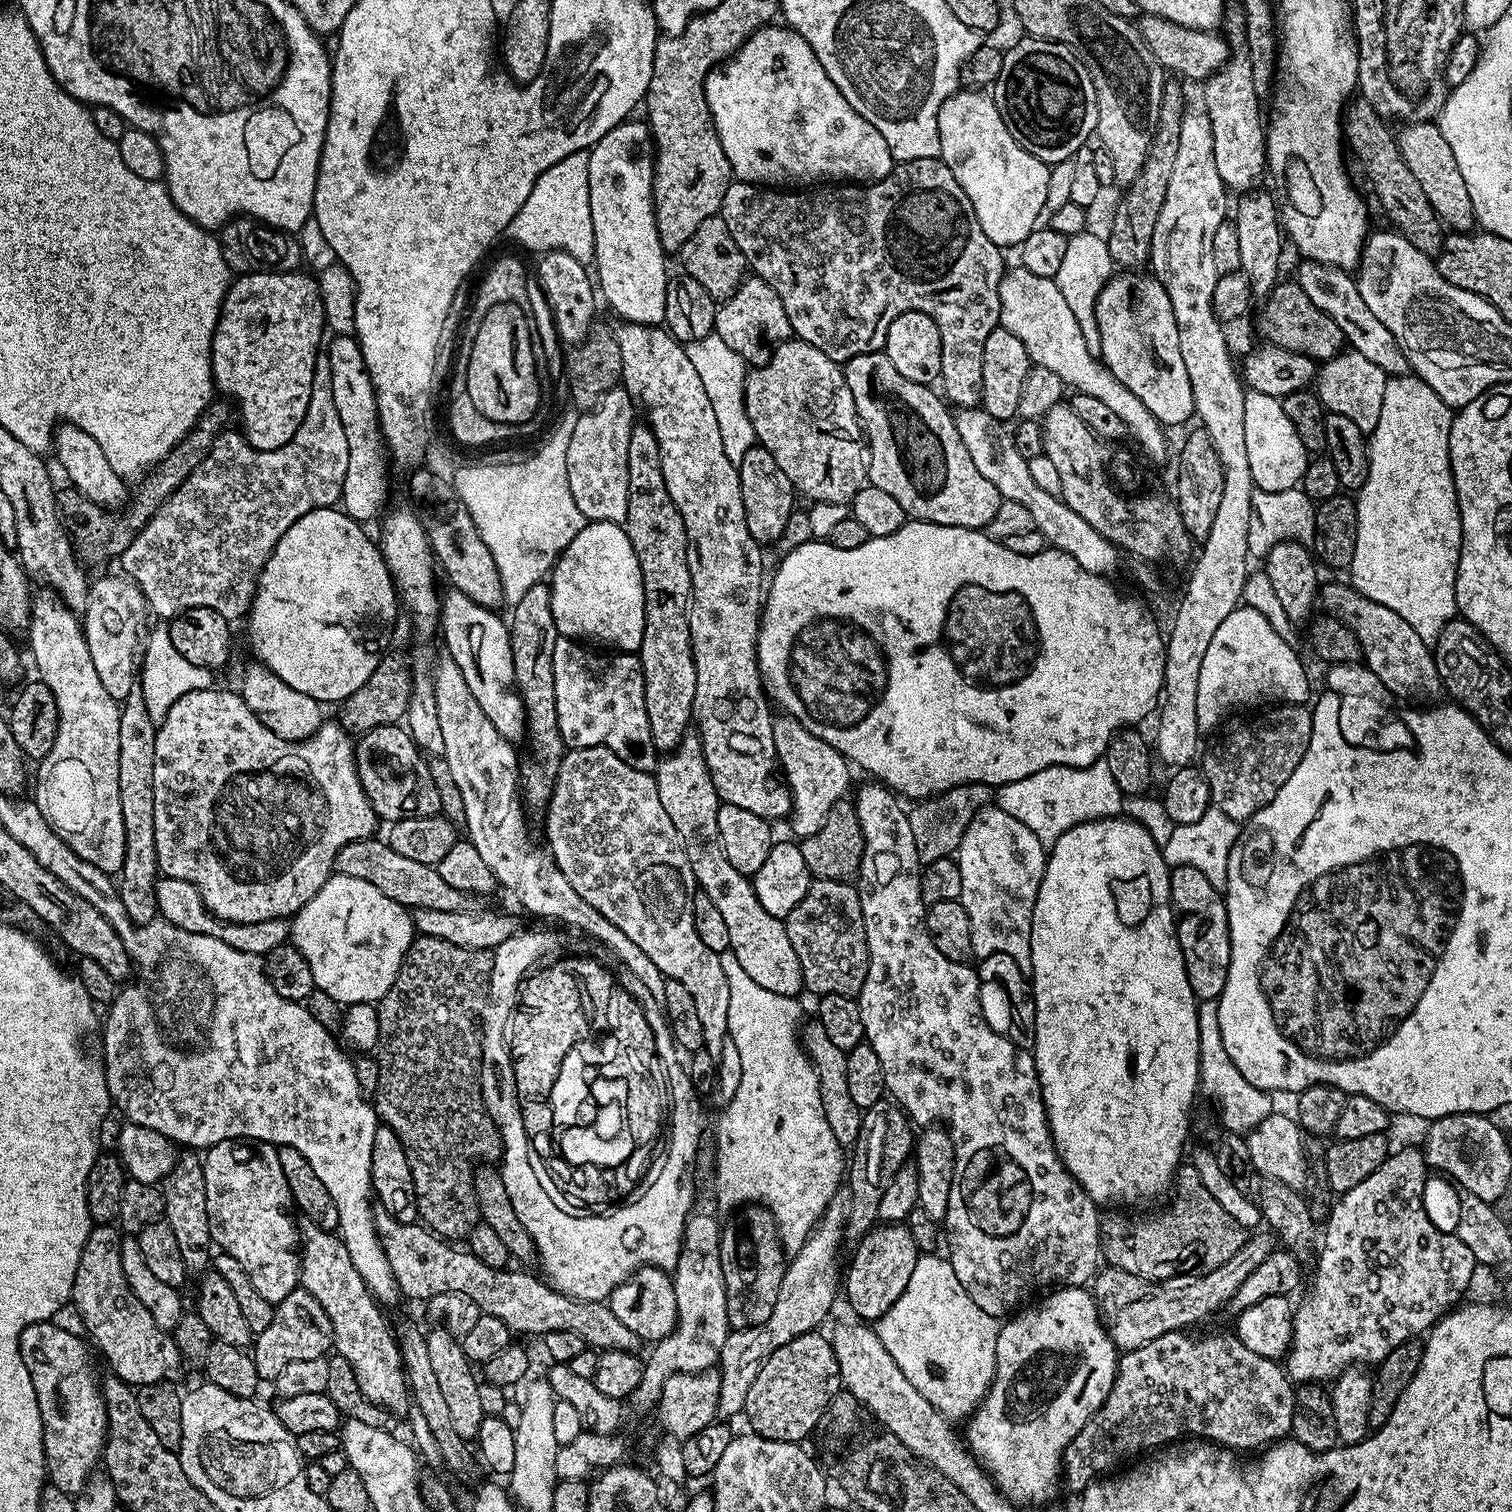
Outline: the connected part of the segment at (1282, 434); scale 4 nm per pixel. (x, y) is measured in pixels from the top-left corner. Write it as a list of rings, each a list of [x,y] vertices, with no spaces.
[[[1255,397],[1253,401],[1260,408],[1260,436],[1249,434],[1246,438],[1246,454],[1250,458],[1253,485],[1262,492],[1295,488],[1303,481],[1310,454],[1302,446],[1294,424],[1286,418],[1284,405],[1277,397]]]

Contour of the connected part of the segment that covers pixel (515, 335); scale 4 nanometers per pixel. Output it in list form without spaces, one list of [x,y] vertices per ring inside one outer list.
[[[500,304],[489,310],[483,318],[480,328],[475,329],[472,349],[468,352],[468,369],[464,372],[463,387],[470,395],[474,406],[495,423],[521,425],[531,420],[542,403],[542,387],[535,372],[534,336],[528,320],[524,317],[525,309],[518,304]]]

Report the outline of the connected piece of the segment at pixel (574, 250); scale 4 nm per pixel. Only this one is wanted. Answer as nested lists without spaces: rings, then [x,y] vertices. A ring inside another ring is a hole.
[[[587,151],[575,152],[562,158],[562,162],[550,166],[550,170],[546,170],[546,174],[542,174],[542,178],[534,182],[530,198],[522,202],[522,210],[518,210],[518,214],[514,214],[514,218],[508,223],[507,235],[513,236],[518,243],[536,252],[535,254],[569,252],[585,266],[595,261]]]

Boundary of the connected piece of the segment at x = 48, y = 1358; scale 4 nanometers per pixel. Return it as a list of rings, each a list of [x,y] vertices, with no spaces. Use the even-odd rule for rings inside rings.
[[[41,1322],[26,1326],[20,1335],[20,1353],[26,1370],[30,1370],[34,1398],[38,1398],[38,1410],[42,1414],[47,1479],[51,1487],[77,1494],[101,1463],[108,1419],[104,1393],[88,1357],[89,1345],[84,1345],[74,1333],[54,1325]]]

